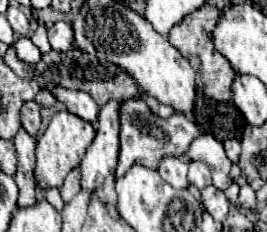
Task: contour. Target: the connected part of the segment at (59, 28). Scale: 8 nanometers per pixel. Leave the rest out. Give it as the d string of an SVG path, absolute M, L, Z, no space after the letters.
M55 22L53 28L47 30L47 36L49 36L49 44L53 50L67 52L67 50L73 50L73 46L75 46L73 30L67 22Z

